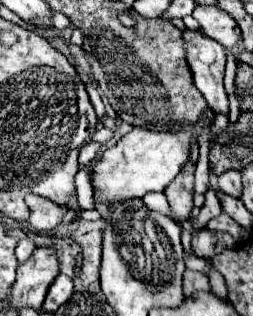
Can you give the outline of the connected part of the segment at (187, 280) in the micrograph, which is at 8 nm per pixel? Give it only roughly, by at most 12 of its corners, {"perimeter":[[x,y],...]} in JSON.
{"perimeter":[[185,270],[183,294],[211,290],[203,272]]}

